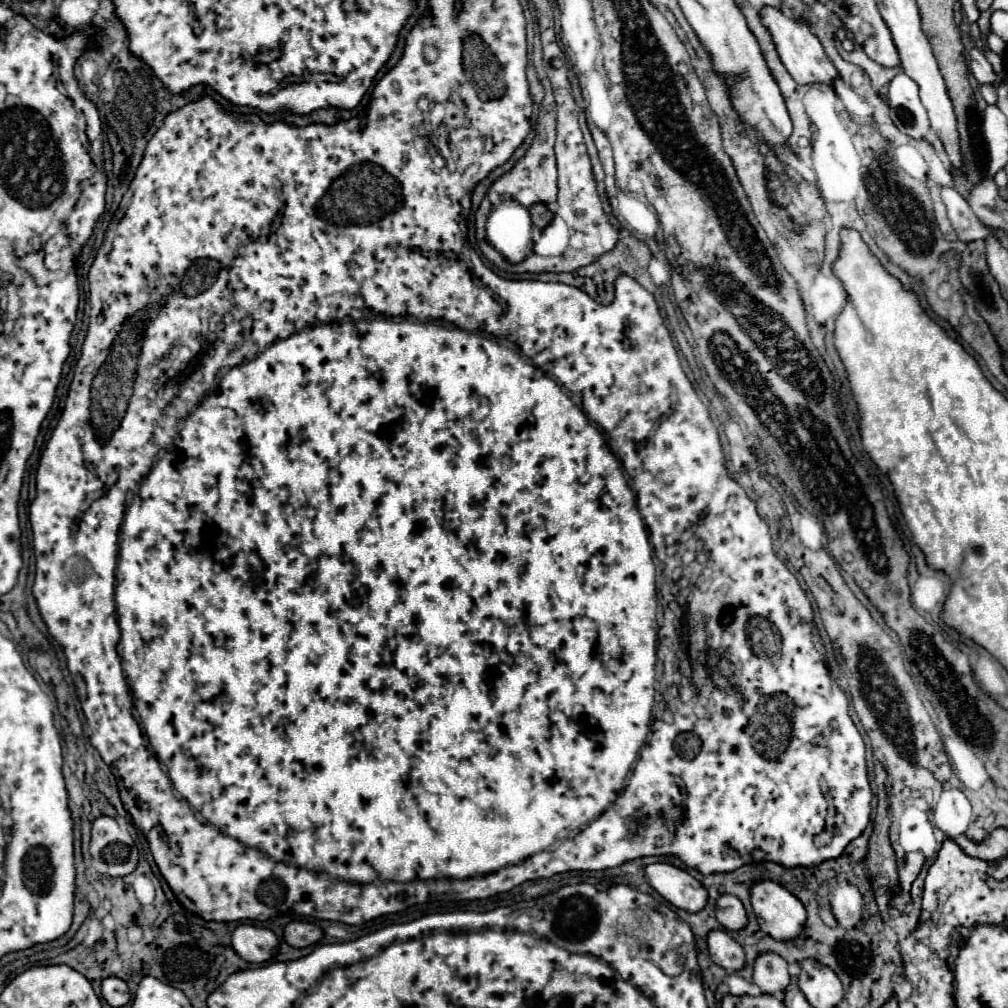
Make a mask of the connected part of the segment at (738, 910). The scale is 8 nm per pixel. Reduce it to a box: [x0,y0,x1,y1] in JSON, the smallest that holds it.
[715,894,747,930]

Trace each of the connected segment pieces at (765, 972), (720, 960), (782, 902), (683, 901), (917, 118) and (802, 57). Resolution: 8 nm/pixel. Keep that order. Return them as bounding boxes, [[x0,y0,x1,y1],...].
[[753,954,789,994],[707,930,745,972],[751,880,807,940],[645,864,707,912],[889,72,929,140],[761,6,839,86]]

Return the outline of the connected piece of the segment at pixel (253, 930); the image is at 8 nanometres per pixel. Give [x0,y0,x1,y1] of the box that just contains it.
[233,924,279,962]

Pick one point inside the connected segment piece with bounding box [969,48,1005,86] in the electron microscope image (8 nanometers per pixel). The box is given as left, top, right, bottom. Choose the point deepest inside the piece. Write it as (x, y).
(981, 69)

